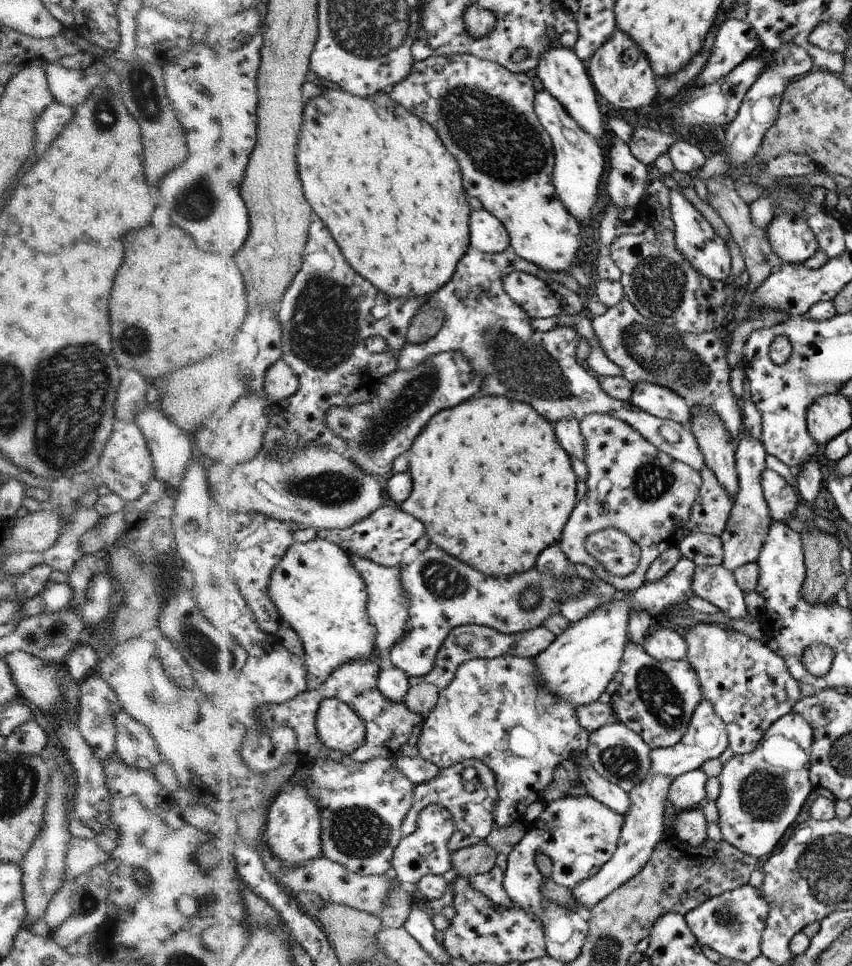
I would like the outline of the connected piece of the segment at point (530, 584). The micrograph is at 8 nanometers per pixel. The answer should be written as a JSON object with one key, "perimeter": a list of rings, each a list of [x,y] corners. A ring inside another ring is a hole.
{"perimeter":[[[433,543],[414,562],[400,568],[404,589],[411,599],[411,618],[403,639],[391,650],[391,660],[394,666],[411,678],[423,678],[435,670],[440,650],[455,629],[481,625],[500,633],[515,634],[541,627],[551,615],[559,614],[560,601],[589,591],[592,584],[578,576],[574,579],[554,579],[548,574],[541,574],[536,566],[532,571],[512,577],[487,576]],[[527,589],[537,591],[539,602],[536,607],[524,609],[521,597]]]}

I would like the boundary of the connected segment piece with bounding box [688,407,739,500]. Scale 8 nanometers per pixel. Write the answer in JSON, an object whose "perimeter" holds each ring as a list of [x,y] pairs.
{"perimeter":[[[706,407],[692,408],[692,418],[688,430],[698,442],[703,452],[705,466],[715,474],[727,494],[736,499],[739,483],[735,468],[737,440],[732,439],[724,424]]]}

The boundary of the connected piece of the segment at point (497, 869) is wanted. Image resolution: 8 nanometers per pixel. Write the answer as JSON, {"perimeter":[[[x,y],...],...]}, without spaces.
{"perimeter":[[[500,853],[496,858],[495,866],[490,872],[473,875],[468,880],[469,886],[472,886],[473,890],[486,896],[495,906],[503,910],[513,910],[515,905],[509,900],[503,890],[503,879],[507,866],[508,856]]]}

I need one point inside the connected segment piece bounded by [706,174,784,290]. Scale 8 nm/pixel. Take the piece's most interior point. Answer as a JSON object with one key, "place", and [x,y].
{"place":[760,261]}

